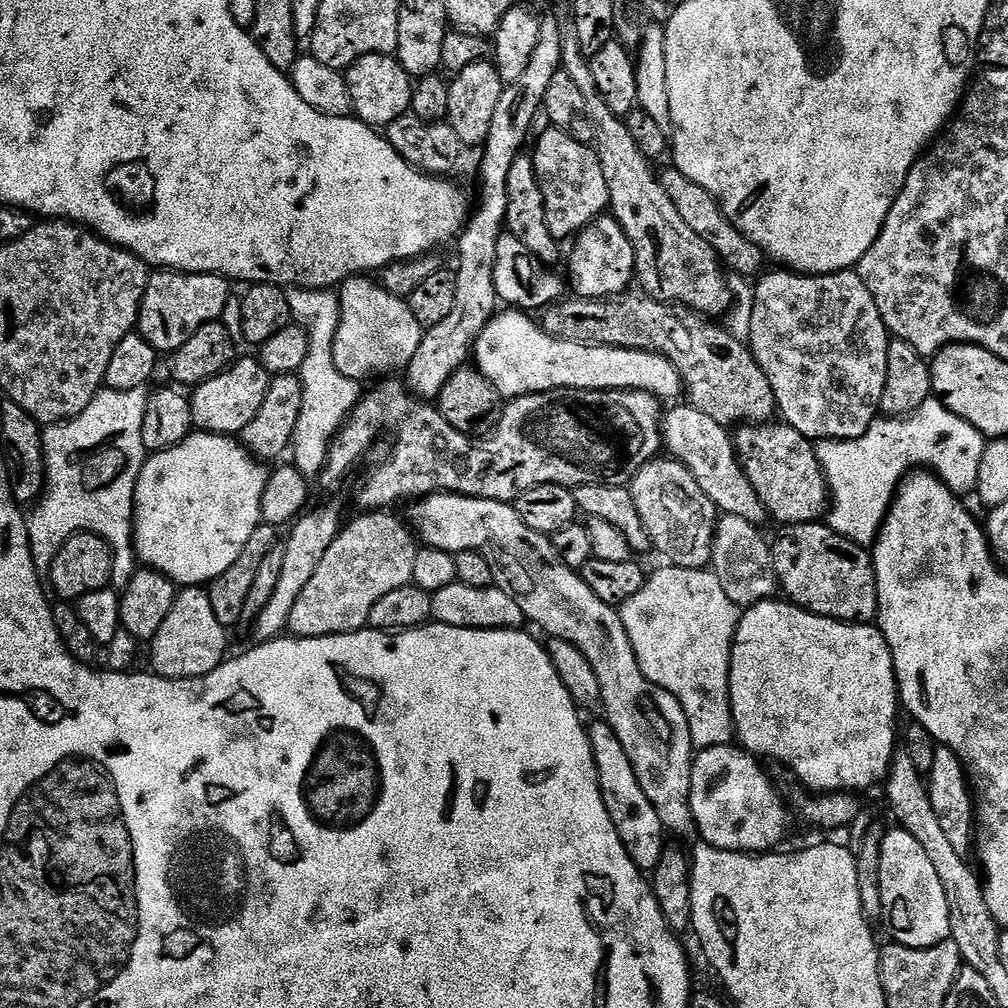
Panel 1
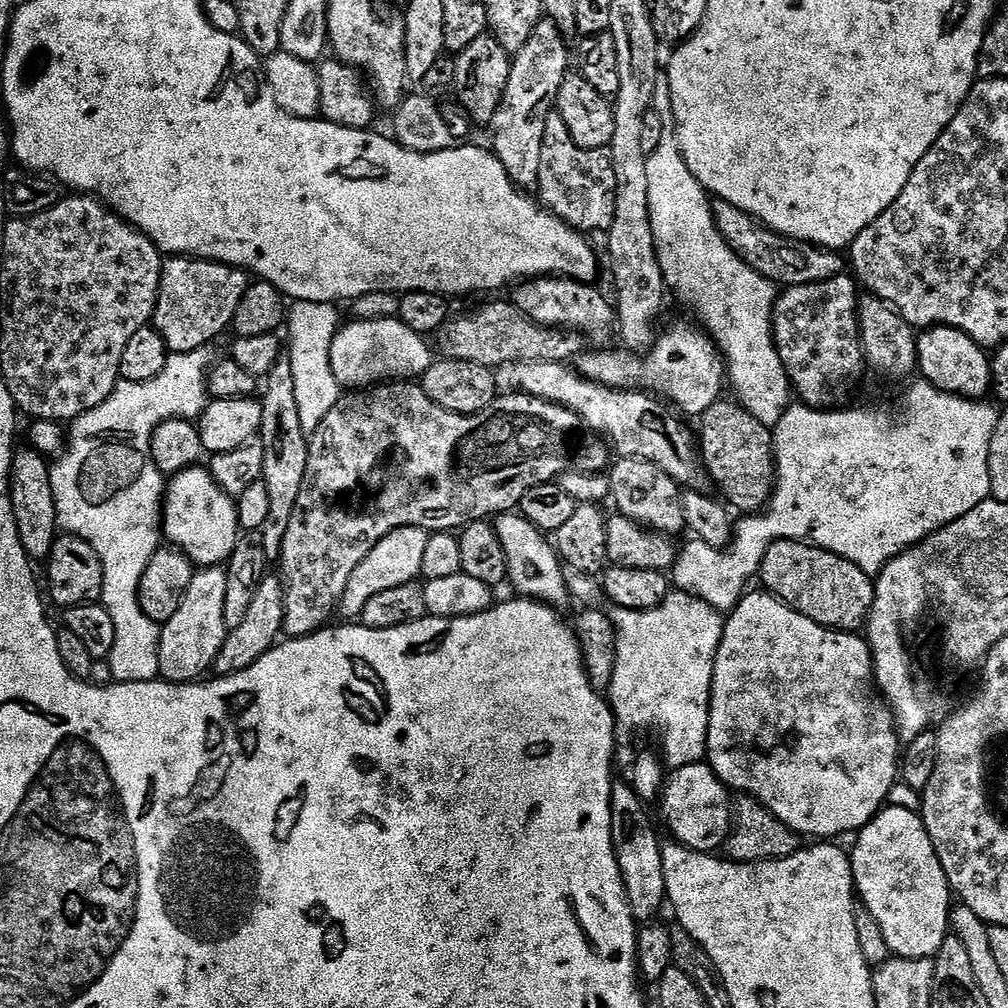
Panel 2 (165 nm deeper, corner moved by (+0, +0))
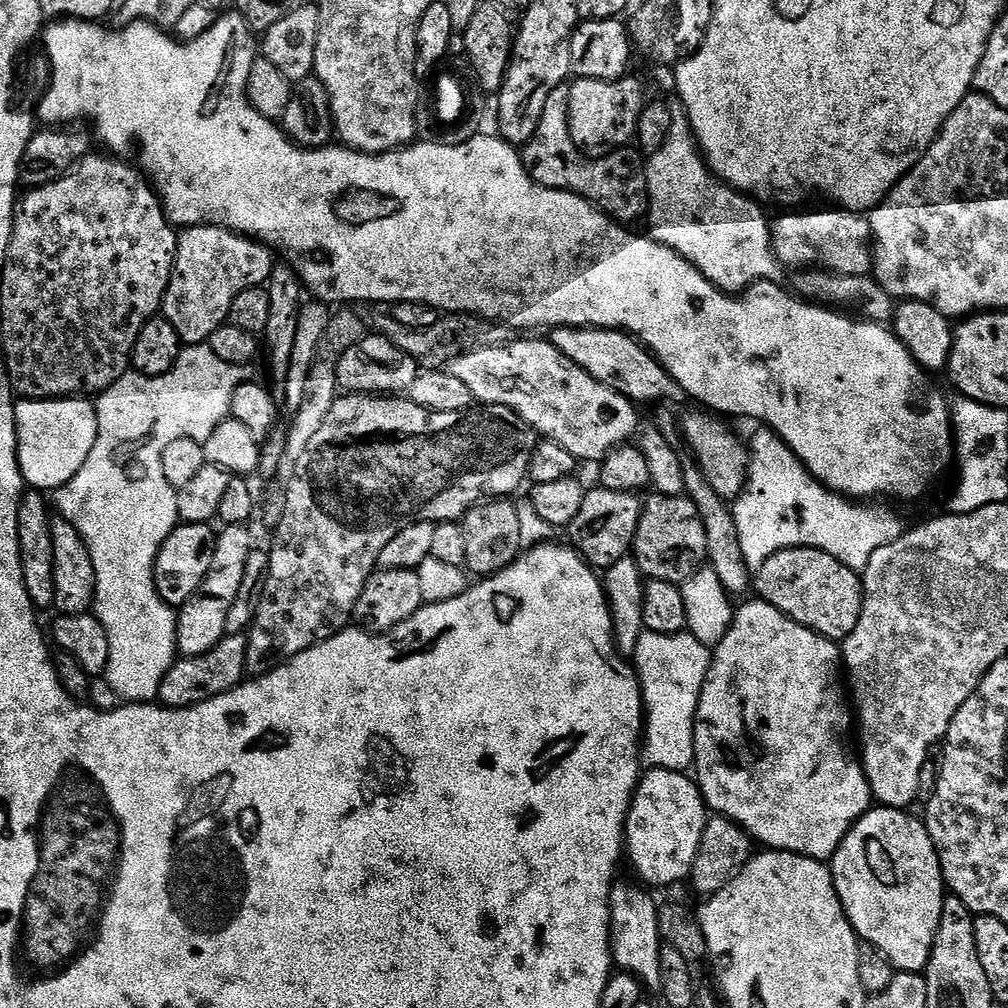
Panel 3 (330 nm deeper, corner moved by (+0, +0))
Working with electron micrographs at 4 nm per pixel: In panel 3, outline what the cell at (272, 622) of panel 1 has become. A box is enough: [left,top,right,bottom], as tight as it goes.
[159,634,248,708]

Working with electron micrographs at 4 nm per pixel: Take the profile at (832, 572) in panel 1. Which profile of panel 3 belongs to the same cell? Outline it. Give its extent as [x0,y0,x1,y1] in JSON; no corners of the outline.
[754,548,864,642]

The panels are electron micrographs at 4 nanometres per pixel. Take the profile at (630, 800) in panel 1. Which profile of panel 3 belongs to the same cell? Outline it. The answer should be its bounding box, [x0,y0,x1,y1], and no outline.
[608,883,662,985]

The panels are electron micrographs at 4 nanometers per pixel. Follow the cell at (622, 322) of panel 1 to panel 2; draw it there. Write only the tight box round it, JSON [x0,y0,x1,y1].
[438,300,585,370]

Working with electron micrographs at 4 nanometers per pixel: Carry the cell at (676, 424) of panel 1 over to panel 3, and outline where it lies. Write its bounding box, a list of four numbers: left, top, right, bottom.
[450,338,637,462]

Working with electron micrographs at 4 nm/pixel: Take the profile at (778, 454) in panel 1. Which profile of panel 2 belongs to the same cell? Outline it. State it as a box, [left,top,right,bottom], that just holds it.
[698,400,776,514]

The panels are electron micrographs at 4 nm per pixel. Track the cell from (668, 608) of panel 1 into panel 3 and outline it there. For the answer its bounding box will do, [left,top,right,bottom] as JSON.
[632,630,712,773]

